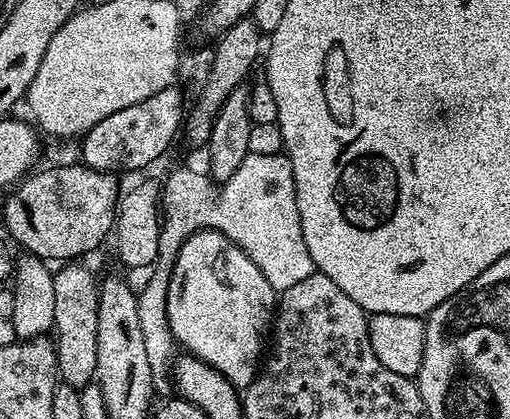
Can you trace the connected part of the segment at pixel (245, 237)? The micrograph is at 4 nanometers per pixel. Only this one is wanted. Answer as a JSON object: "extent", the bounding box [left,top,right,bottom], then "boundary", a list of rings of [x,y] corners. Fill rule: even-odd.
{"extent":[138,154,314,398],"boundary":[[[255,154],[243,158],[239,170],[220,185],[217,197],[210,204],[201,204],[201,174],[191,168],[177,168],[169,175],[159,196],[161,221],[157,232],[157,261],[145,286],[138,291],[139,326],[146,344],[147,362],[150,363],[154,393],[161,398],[172,395],[171,367],[175,358],[175,341],[170,323],[167,322],[167,290],[174,262],[187,237],[202,231],[201,216],[209,216],[208,227],[223,232],[238,244],[263,270],[263,278],[271,282],[277,294],[303,282],[314,272],[313,259],[303,240],[303,226],[299,222],[299,206],[295,198],[295,178],[288,156]],[[177,178],[180,178],[177,182]],[[177,182],[177,183],[176,183]]]}

